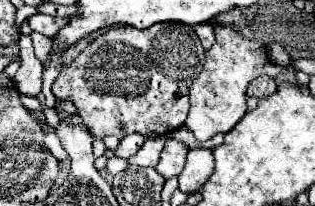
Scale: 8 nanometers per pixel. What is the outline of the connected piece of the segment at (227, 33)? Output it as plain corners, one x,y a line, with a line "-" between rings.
215,27
215,35
217,35
217,41
205,53
203,71
193,81
193,85
189,87
191,109
189,109
189,115
185,119
185,127
199,141
207,141
215,133
227,133
239,123
239,119
247,113
247,103
245,103
247,85
255,77
265,75
265,73
269,77
277,77
279,73
291,71
289,67
279,67
279,65
271,63
263,45
259,45
253,39
241,37
231,27

